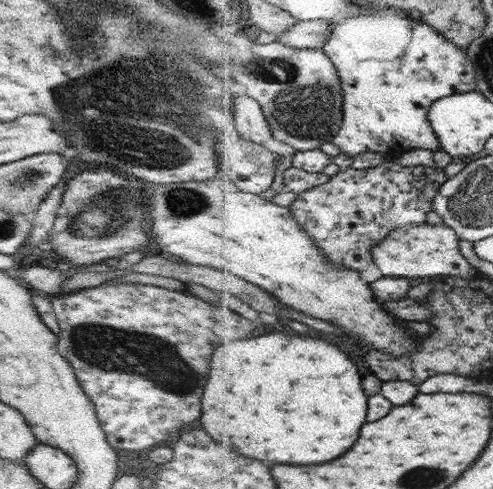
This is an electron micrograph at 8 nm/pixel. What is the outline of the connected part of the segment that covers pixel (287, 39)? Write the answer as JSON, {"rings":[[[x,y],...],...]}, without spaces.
{"rings":[[[326,19],[300,21],[280,35],[280,42],[296,48],[325,48],[332,38],[333,22]]]}

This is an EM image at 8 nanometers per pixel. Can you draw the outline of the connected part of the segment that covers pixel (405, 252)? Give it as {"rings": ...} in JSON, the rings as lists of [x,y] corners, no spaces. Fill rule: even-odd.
{"rings":[[[411,224],[397,228],[380,244],[373,244],[373,255],[386,277],[440,279],[457,275],[459,279],[463,279],[470,276],[474,269],[460,250],[460,240],[456,229],[446,224]]]}

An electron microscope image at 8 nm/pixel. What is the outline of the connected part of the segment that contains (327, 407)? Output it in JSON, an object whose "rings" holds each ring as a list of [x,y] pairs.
{"rings":[[[274,332],[274,334],[252,338],[252,340],[238,340],[238,342],[232,342],[230,346],[226,342],[222,346],[216,346],[216,350],[212,354],[212,364],[210,364],[210,378],[204,388],[204,396],[202,396],[200,420],[202,420],[202,428],[216,440],[216,444],[222,444],[224,448],[228,444],[232,444],[232,448],[236,448],[236,452],[244,452],[246,456],[252,456],[256,460],[270,460],[276,464],[324,464],[324,462],[342,458],[360,440],[360,432],[362,432],[364,424],[368,422],[368,400],[370,400],[370,396],[364,390],[364,376],[360,374],[356,362],[346,352],[342,352],[338,346],[334,346],[326,340]]]}

